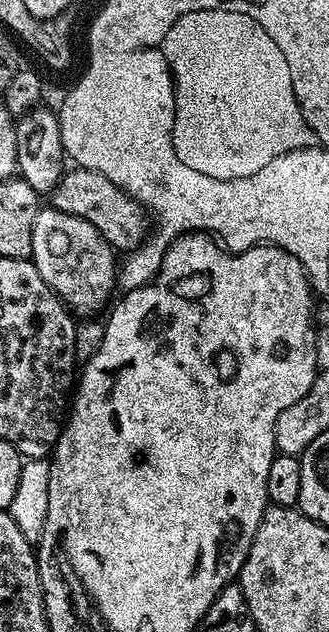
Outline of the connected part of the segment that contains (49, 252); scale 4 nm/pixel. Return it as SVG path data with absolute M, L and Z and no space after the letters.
M52 207L40 208L33 221L32 246L31 260L41 279L72 312L99 310L115 290L119 268L115 249L84 218Z

